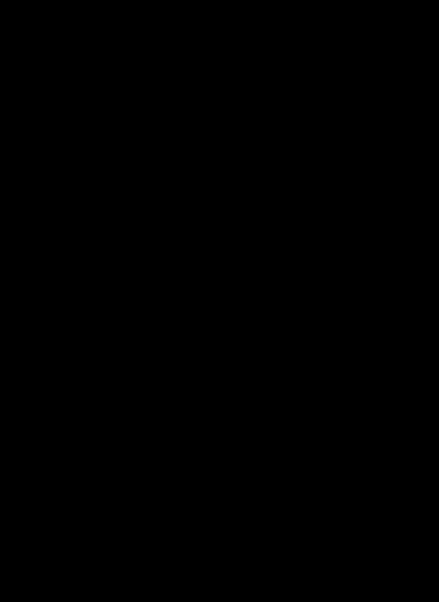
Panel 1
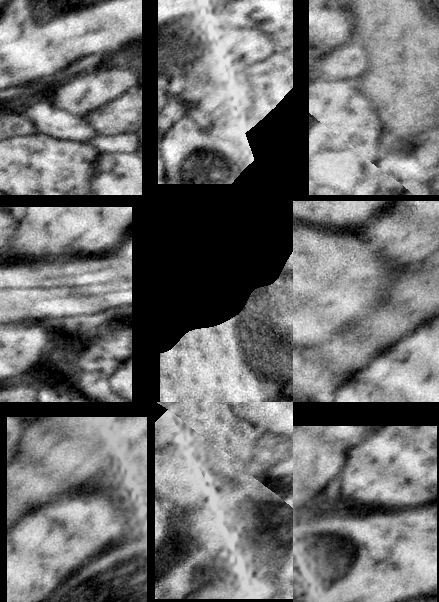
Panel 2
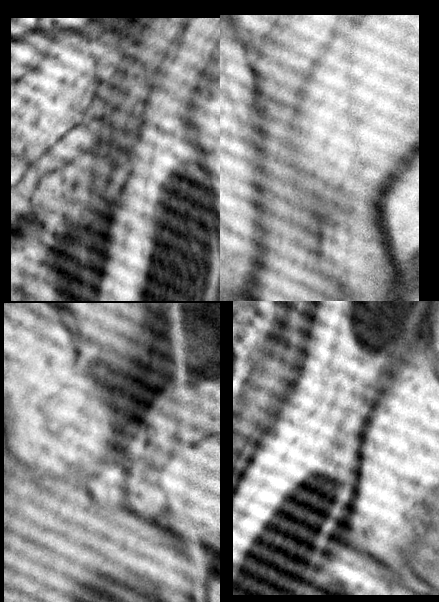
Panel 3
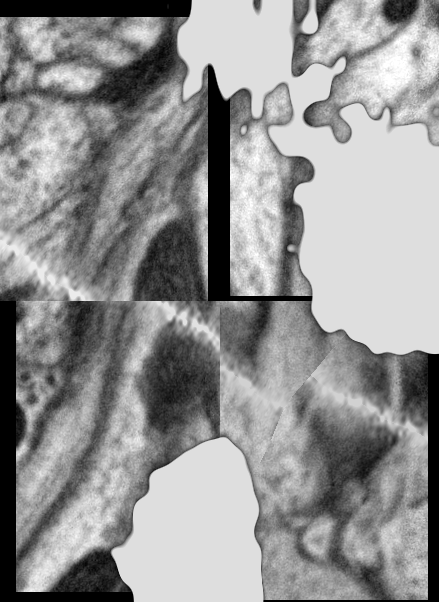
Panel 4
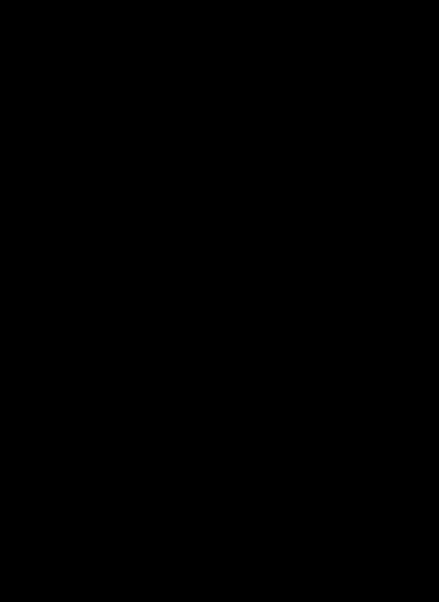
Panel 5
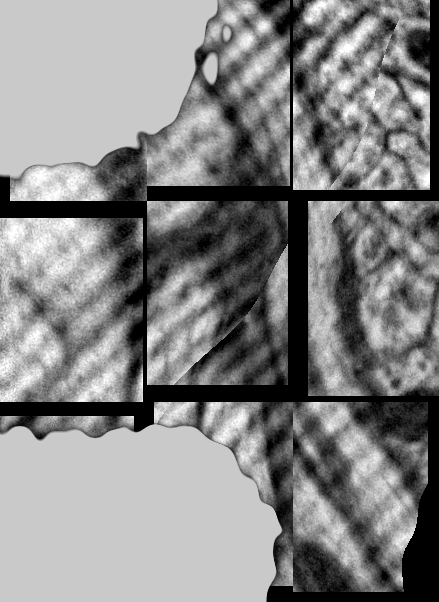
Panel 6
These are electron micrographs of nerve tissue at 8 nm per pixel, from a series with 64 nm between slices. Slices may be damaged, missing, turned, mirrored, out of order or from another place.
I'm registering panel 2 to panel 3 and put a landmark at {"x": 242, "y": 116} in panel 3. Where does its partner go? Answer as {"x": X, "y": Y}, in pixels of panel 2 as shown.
{"x": 378, "y": 383}

